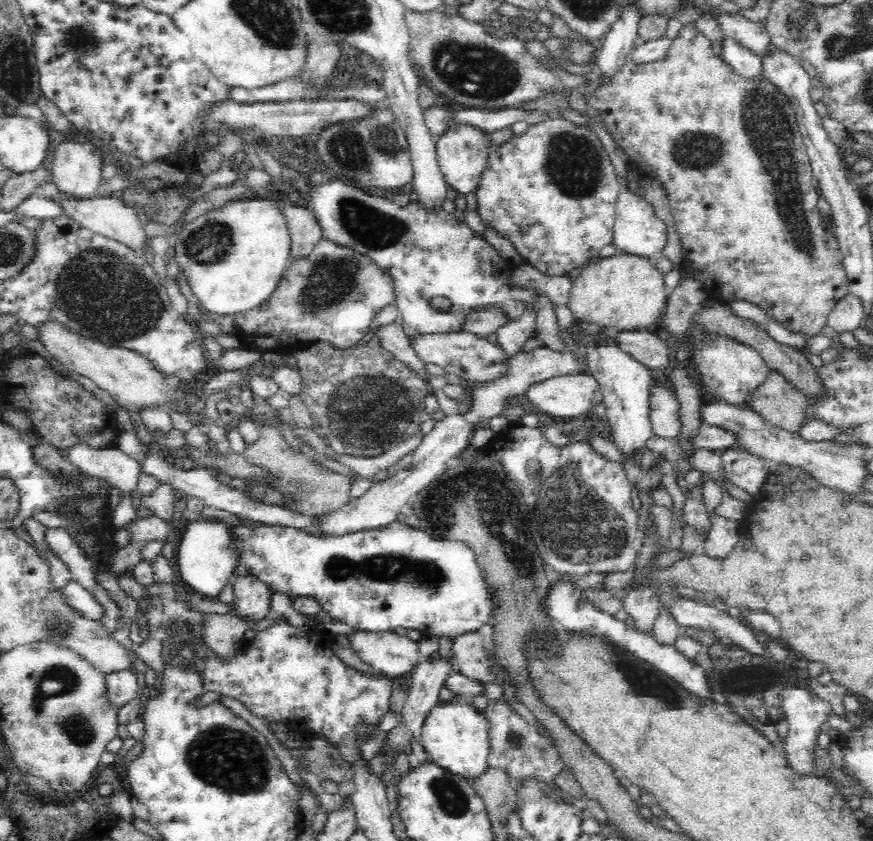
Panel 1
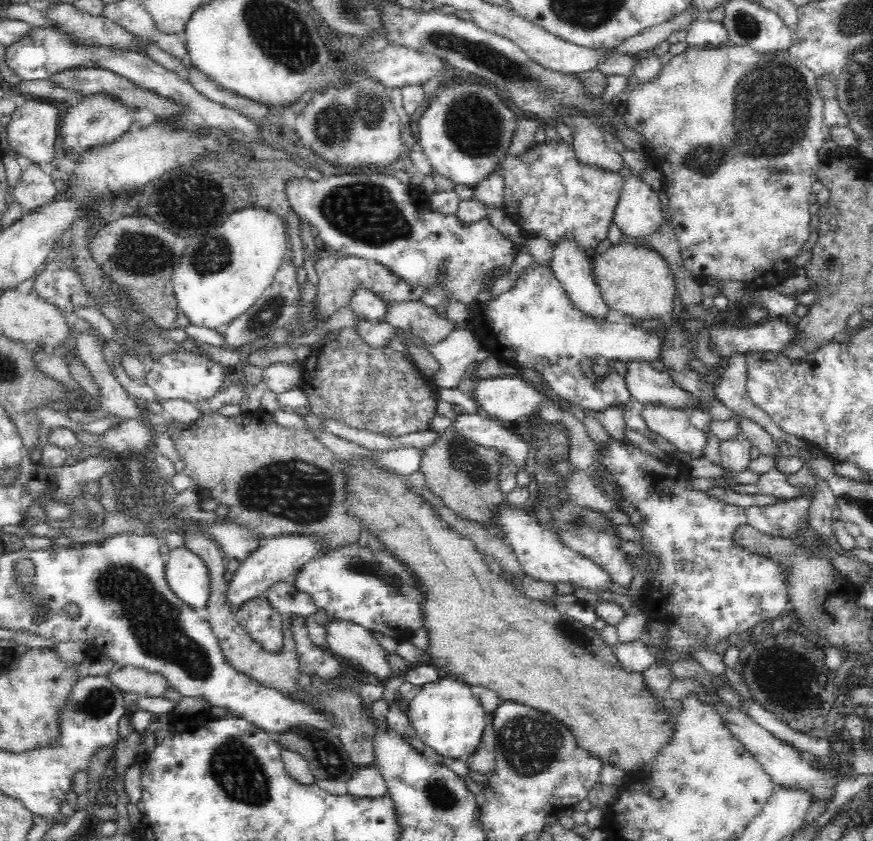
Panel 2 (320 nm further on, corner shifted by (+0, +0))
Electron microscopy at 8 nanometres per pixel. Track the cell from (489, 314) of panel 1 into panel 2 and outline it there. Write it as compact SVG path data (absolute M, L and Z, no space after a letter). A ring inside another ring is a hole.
M420 299L414 302L386 304L386 321L401 332L412 334L425 344L434 345L443 342L459 325L452 320L438 316L435 309L428 307Z

